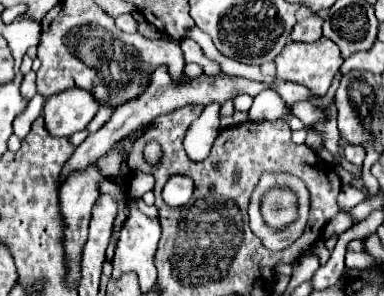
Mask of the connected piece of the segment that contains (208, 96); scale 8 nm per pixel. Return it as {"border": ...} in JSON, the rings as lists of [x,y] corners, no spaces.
{"border":[[[160,66],[154,74],[152,74],[152,80],[150,80],[150,84],[148,84],[148,90],[142,94],[142,96],[138,96],[136,100],[132,100],[132,102],[128,102],[128,104],[124,104],[124,106],[120,106],[120,108],[116,108],[114,110],[114,114],[112,114],[112,118],[98,130],[98,132],[94,132],[94,134],[90,134],[76,150],[74,150],[74,154],[72,154],[72,158],[64,164],[64,170],[60,172],[60,186],[64,184],[64,180],[72,174],[72,172],[82,172],[82,170],[86,170],[90,164],[94,164],[100,156],[104,156],[120,138],[124,138],[124,134],[130,134],[132,130],[136,130],[136,126],[140,126],[140,124],[148,124],[152,118],[156,118],[156,116],[162,116],[162,114],[168,114],[168,112],[172,112],[172,110],[176,110],[176,108],[180,108],[180,106],[184,106],[184,104],[212,104],[212,102],[216,102],[216,104],[224,104],[224,102],[228,102],[228,100],[232,100],[232,98],[236,98],[236,96],[240,96],[240,94],[248,94],[248,96],[256,96],[258,92],[262,92],[262,90],[274,90],[274,92],[278,92],[278,96],[284,100],[286,104],[294,104],[294,102],[298,102],[298,100],[306,100],[308,96],[310,96],[310,92],[304,88],[304,86],[298,86],[296,83],[286,82],[276,78],[274,82],[258,82],[258,80],[246,80],[246,78],[234,78],[234,76],[206,76],[206,74],[202,74],[202,76],[198,76],[198,78],[186,78],[182,84],[174,84],[172,82],[172,78],[170,78],[170,74],[168,74],[168,70],[164,68],[164,66]]]}

